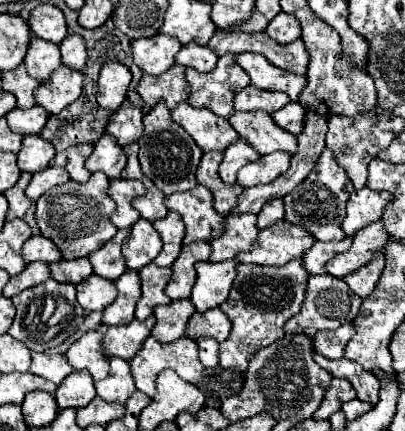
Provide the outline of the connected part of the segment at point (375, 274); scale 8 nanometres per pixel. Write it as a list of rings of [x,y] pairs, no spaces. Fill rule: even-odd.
[[[384,250],[382,252],[374,252],[374,260],[370,260],[370,264],[358,268],[358,272],[352,272],[350,276],[344,276],[344,280],[354,290],[354,294],[358,294],[360,298],[366,298],[374,290],[378,278],[382,276],[384,262],[386,262],[384,260]]]

